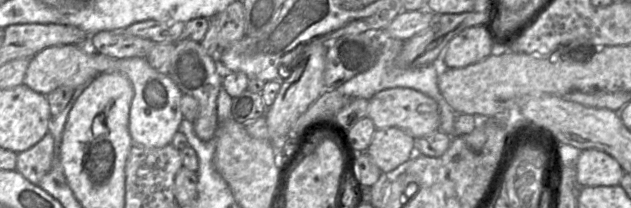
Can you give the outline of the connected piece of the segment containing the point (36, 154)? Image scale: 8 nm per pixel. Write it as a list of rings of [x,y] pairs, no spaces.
[[[48,132],[35,146],[17,154],[16,170],[34,185],[51,170],[56,154],[55,142]]]

